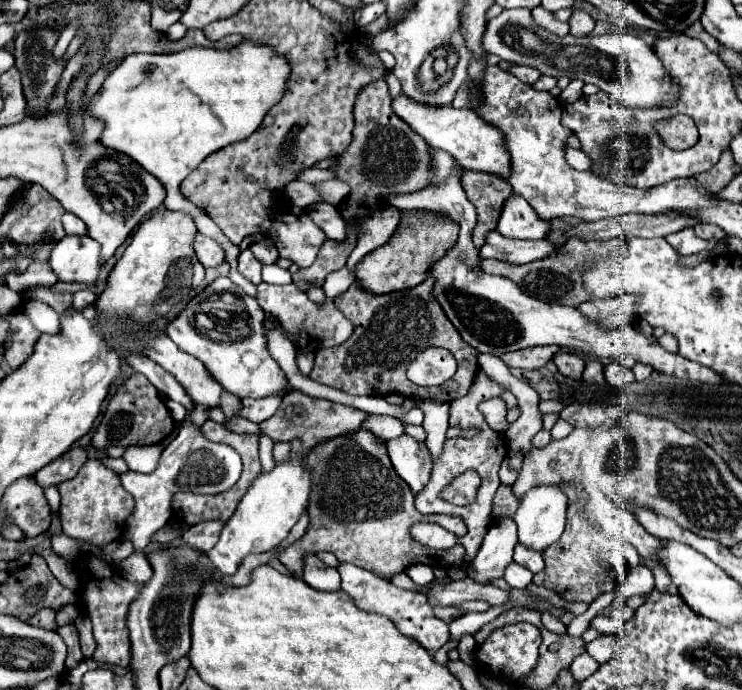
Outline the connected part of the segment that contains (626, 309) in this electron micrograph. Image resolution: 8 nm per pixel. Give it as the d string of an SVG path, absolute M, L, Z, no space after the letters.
M616 296L616 298L592 298L582 302L578 308L590 320L604 324L606 328L618 328L628 324L636 316L636 302L638 296Z

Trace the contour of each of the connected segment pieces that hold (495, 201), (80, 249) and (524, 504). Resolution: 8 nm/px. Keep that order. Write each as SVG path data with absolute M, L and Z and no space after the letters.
M464 170L462 186L478 214L478 222L472 232L472 242L476 248L480 248L486 240L486 234L496 230L502 206L512 194L512 186L506 180L500 180L498 176L468 170Z
M64 236L56 242L50 262L60 282L94 286L100 274L100 244L90 236Z
M548 484L548 486L534 486L530 488L518 504L516 514L512 516L516 526L518 526L518 540L534 550L546 550L552 542L556 542L562 532L564 532L564 524L566 524L566 504L568 498L562 492L560 486L556 484Z

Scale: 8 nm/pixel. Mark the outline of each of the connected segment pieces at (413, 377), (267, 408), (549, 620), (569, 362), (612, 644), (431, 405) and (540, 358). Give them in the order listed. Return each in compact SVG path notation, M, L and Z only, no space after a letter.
M426 348L420 352L406 370L410 382L418 386L440 386L450 380L456 372L454 356L444 348Z
M268 396L268 400L242 400L242 410L238 416L248 418L254 424L262 424L276 412L280 402L282 396Z
M548 612L542 614L542 624L550 630L550 632L556 632L556 634L566 634L566 624L554 616L550 616Z
M562 352L554 356L554 364L558 366L560 374L572 380L580 380L582 372L584 372L584 358L576 356L572 352Z
M602 634L596 640L592 640L590 644L586 644L586 652L598 662L598 664L606 664L612 660L612 656L616 654L616 638L612 634Z
M414 400L414 406L424 412L424 430L428 434L426 446L434 456L440 456L440 446L446 440L448 430L448 404L436 400Z
M544 346L544 348L524 348L518 352L508 352L500 356L508 368L522 368L522 370L536 370L542 368L560 348Z

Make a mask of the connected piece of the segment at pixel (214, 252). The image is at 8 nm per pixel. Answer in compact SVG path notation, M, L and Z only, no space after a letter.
M198 234L194 248L196 248L198 260L200 260L202 266L206 266L206 268L210 268L210 266L214 268L214 266L220 266L220 264L224 262L224 250L222 250L212 238L206 238L206 236Z

